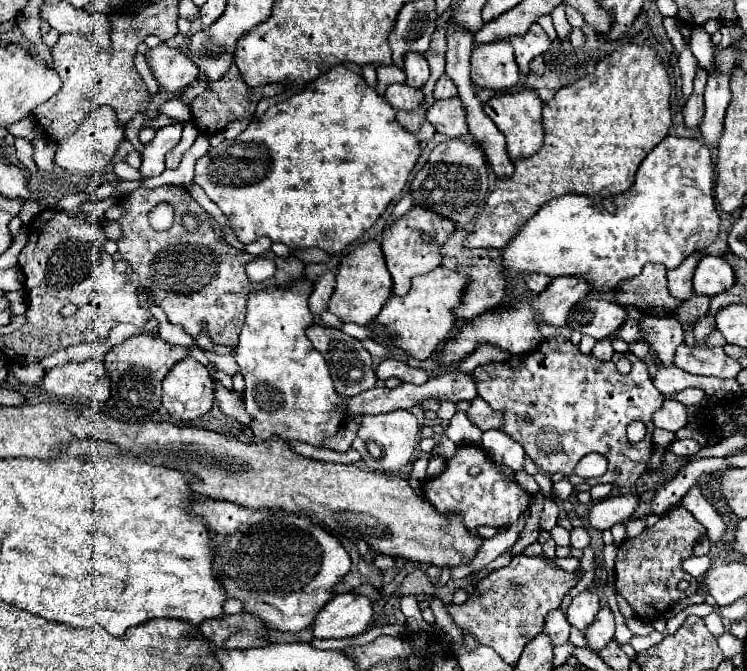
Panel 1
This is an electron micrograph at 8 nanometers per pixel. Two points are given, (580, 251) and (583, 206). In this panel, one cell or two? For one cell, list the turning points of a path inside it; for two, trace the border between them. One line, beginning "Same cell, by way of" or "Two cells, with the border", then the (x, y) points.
Same cell, by way of (577, 229)

